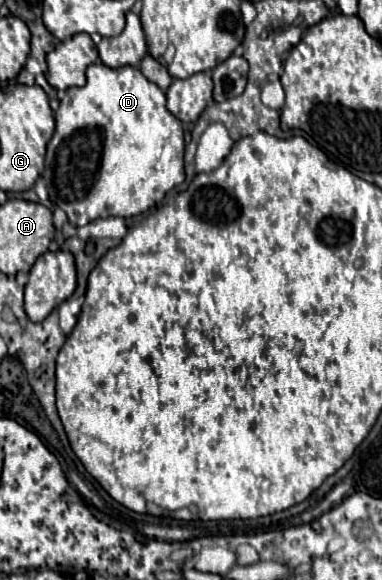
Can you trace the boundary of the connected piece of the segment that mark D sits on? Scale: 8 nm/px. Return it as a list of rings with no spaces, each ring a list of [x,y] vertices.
[[[91,64],[87,68],[87,84],[83,88],[67,90],[67,96],[55,112],[55,122],[55,134],[47,144],[43,178],[51,202],[63,208],[69,222],[75,226],[85,226],[91,220],[109,216],[137,216],[161,202],[173,186],[185,180],[185,139],[181,122],[167,112],[165,92],[149,82],[135,66],[113,70],[103,64]]]

